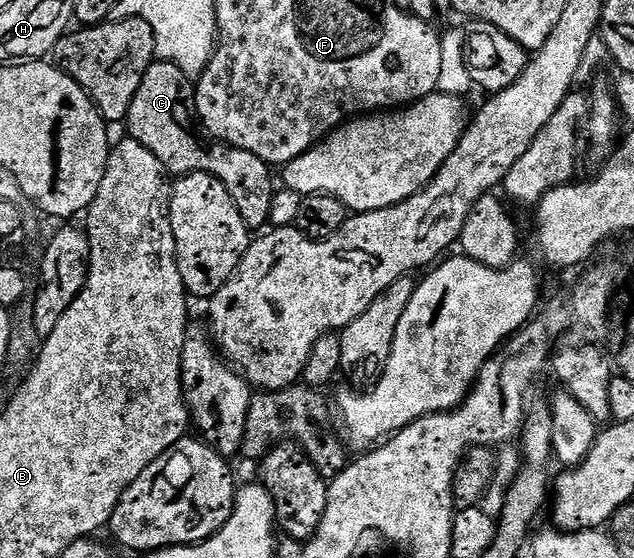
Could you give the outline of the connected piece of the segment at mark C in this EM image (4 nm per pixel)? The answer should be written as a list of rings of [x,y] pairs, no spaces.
[[[159,60],[145,70],[141,90],[133,97],[133,106],[125,121],[126,135],[141,142],[145,150],[153,150],[172,177],[188,176],[194,172],[217,178],[229,190],[229,198],[237,206],[241,218],[252,230],[268,227],[277,184],[271,181],[272,165],[244,148],[235,148],[221,140],[213,140],[203,131],[195,114],[195,89],[192,81],[177,66]]]

